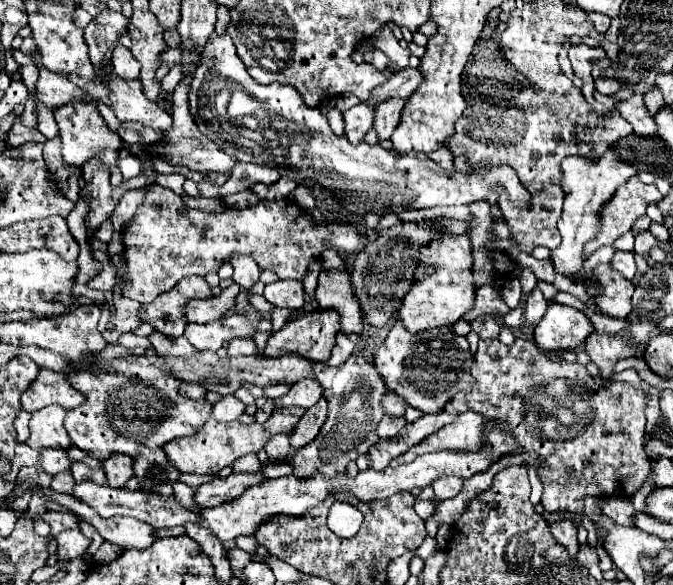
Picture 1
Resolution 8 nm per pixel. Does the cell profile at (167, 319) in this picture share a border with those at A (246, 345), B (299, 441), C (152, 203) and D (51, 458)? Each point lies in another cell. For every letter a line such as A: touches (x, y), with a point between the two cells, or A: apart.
A: apart
B: apart
C: touches (151, 299)
D: apart

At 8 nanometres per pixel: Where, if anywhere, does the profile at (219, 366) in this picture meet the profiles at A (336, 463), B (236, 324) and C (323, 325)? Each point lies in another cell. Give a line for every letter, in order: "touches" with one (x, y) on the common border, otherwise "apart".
A: touches (314, 370)
B: touches (207, 350)
C: touches (290, 352)

